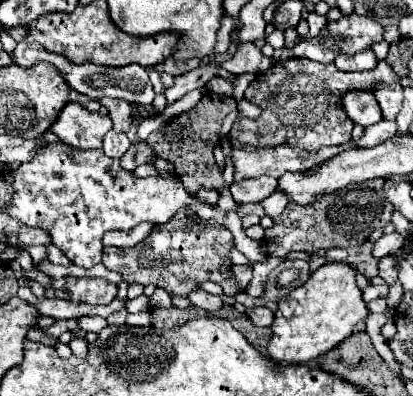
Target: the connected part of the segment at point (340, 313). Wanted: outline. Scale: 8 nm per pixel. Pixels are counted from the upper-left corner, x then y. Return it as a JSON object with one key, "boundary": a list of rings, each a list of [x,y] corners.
{"boundary":[[[328,263],[328,265],[320,267],[318,271],[314,271],[304,285],[296,287],[294,291],[290,291],[286,297],[280,299],[278,311],[274,313],[274,323],[272,323],[274,335],[268,343],[268,355],[276,365],[280,365],[280,363],[308,363],[308,361],[328,353],[336,345],[340,345],[346,337],[350,337],[354,327],[362,319],[366,319],[368,313],[370,311],[362,299],[362,291],[356,285],[354,269],[344,263]]]}

